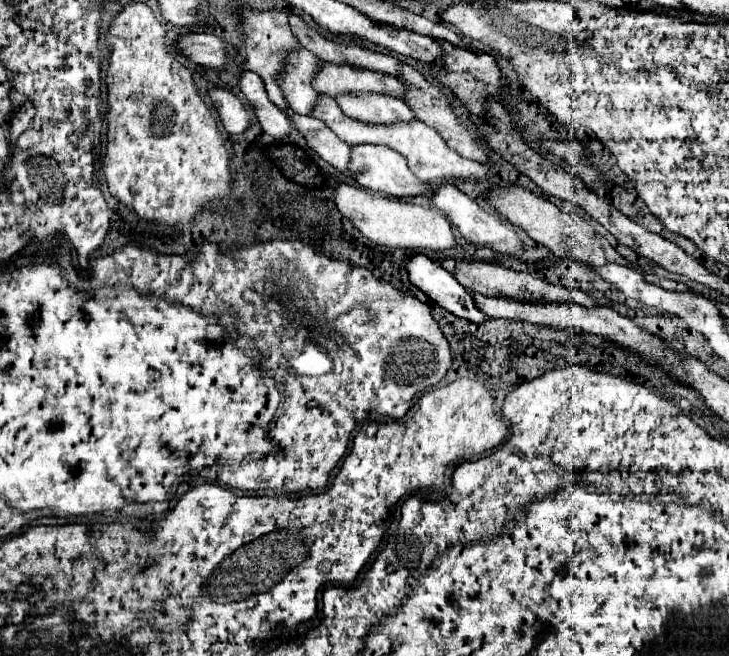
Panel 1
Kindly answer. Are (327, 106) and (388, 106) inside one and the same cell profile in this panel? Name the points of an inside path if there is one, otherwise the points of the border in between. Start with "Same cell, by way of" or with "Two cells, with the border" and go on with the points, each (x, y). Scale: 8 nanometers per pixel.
Two cells, with the border (336, 98), (345, 115), (364, 122), (388, 125), (394, 122), (407, 122), (415, 119)

